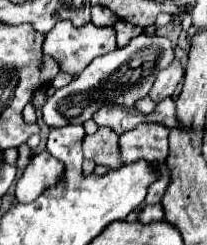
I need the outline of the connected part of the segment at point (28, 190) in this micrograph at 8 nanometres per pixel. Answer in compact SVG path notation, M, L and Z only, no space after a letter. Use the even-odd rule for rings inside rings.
M46 150L36 152L22 178L16 182L16 200L22 204L36 200L46 186L58 182L62 170L64 170L63 163L50 156Z

